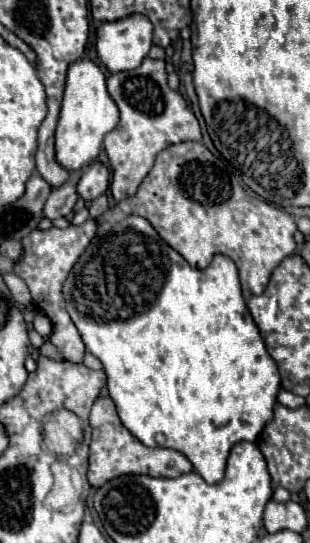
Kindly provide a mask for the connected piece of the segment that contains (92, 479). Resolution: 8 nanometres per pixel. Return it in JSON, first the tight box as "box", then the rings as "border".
{"box":[87,398,193,488],"border":[[[97,398],[91,410],[93,438],[89,446],[89,470],[87,480],[93,488],[101,488],[107,480],[123,474],[147,474],[153,478],[175,478],[193,470],[193,464],[177,450],[169,448],[147,448],[143,446],[119,420],[111,398]]]}

